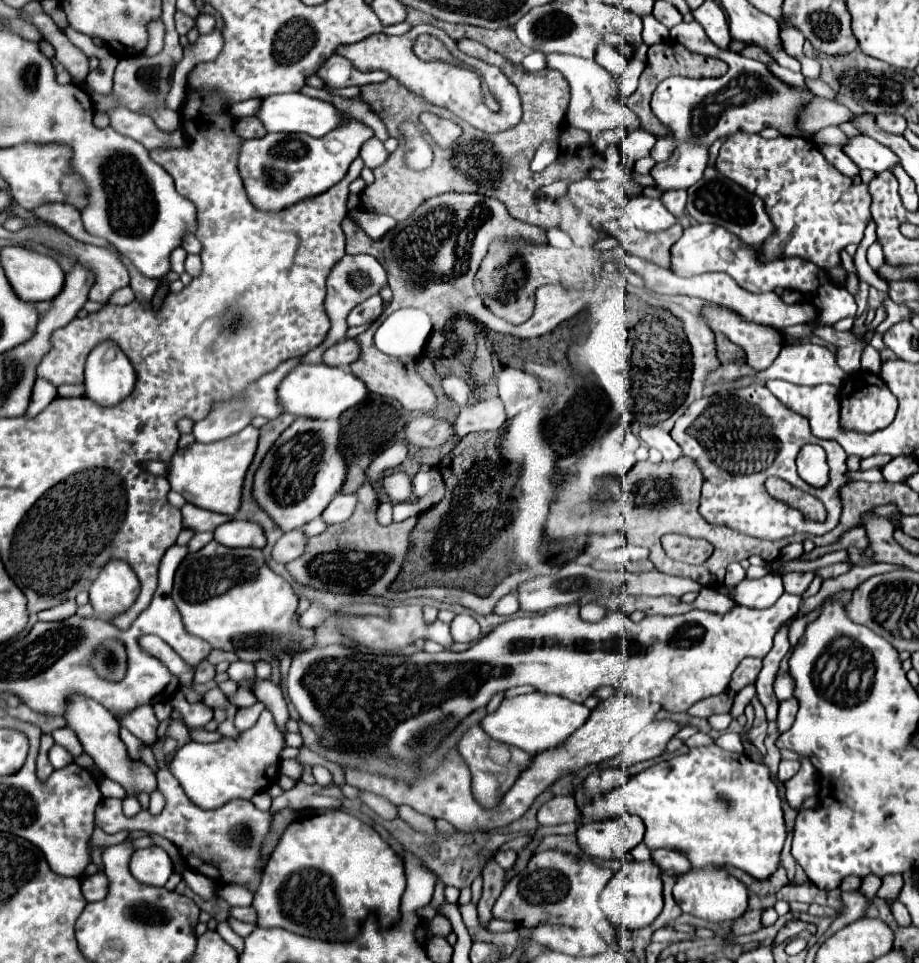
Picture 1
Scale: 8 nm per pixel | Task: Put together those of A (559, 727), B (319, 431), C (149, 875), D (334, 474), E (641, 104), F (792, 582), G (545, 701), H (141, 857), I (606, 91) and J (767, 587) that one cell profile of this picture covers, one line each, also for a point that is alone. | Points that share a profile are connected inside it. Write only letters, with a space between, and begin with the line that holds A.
A G
B D
C H
E
F
I
J

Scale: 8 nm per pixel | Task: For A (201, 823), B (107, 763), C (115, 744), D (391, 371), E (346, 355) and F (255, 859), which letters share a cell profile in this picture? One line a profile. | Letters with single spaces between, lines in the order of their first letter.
A F
B C
D
E

